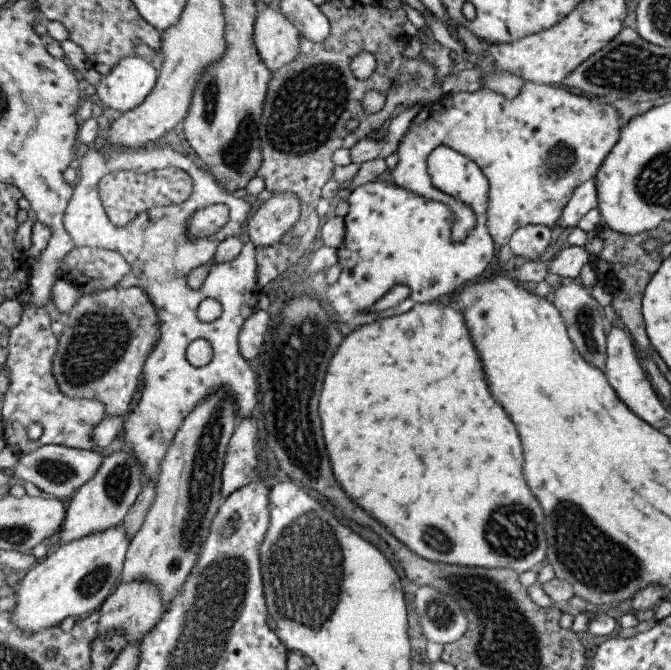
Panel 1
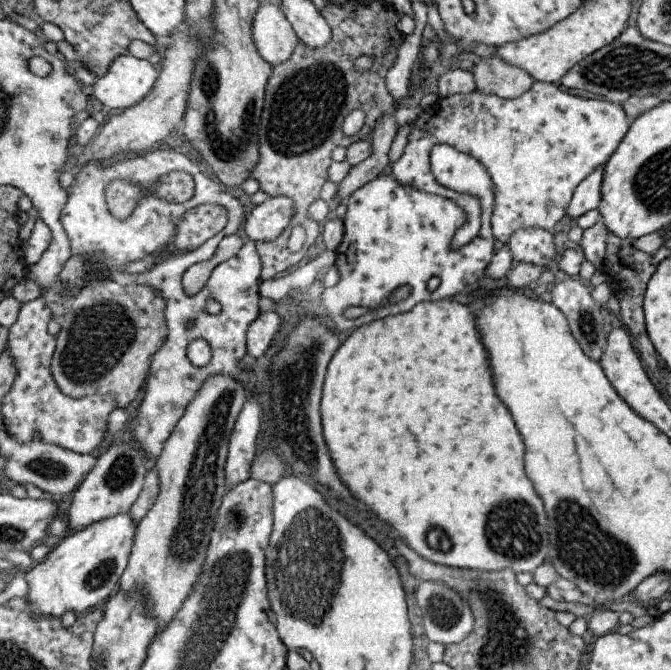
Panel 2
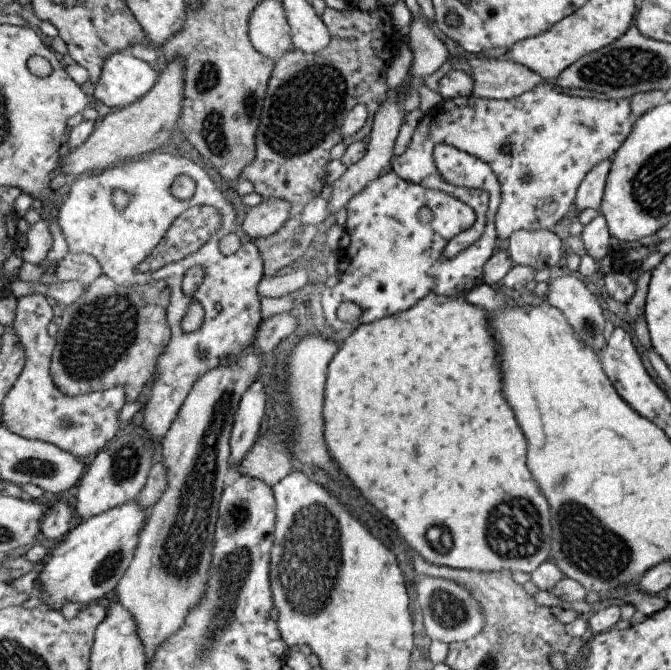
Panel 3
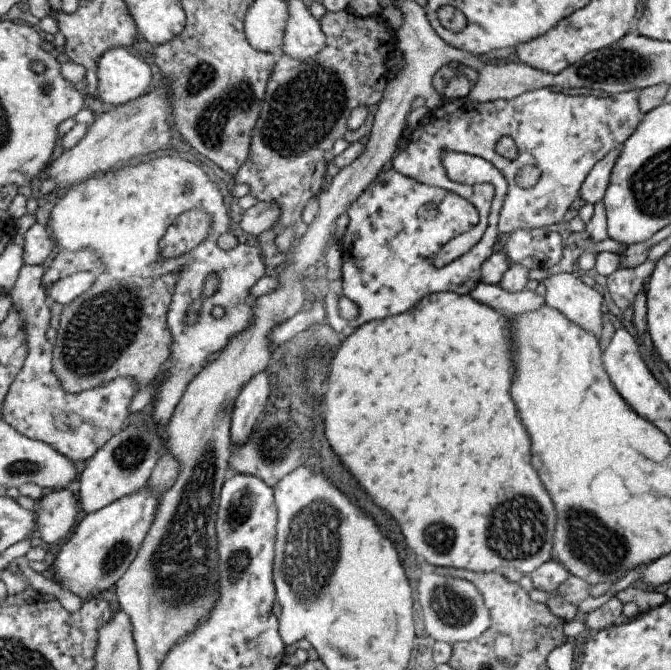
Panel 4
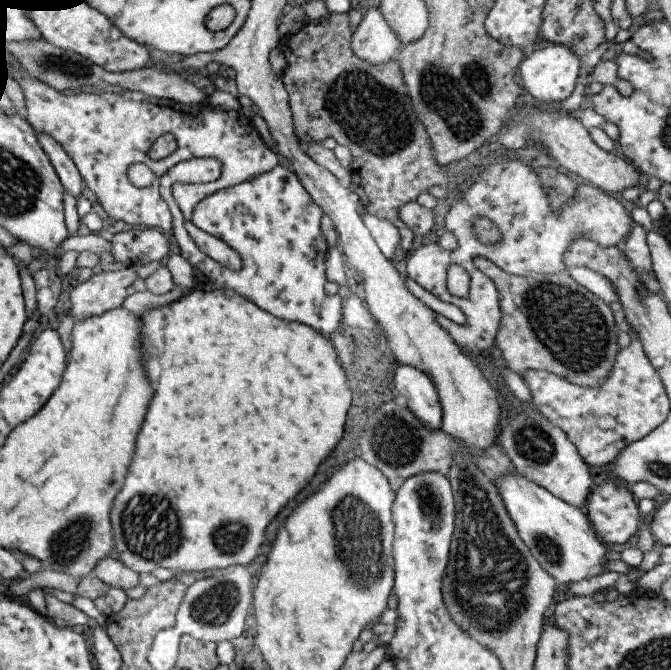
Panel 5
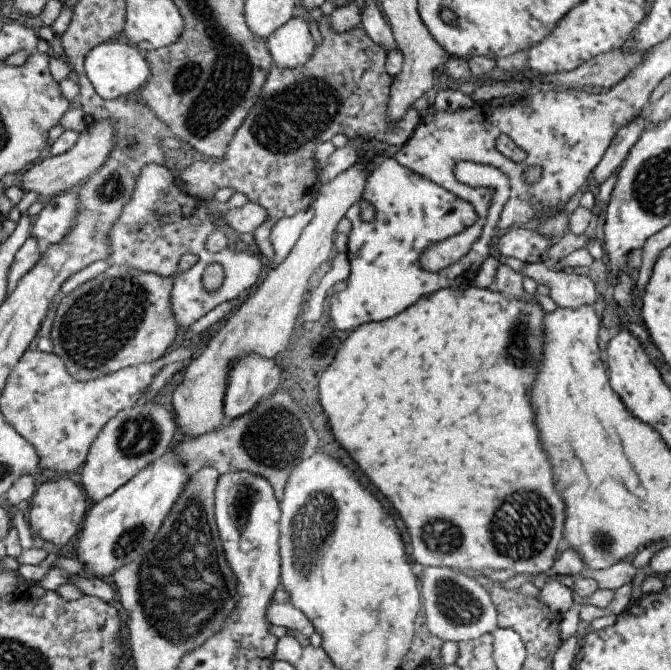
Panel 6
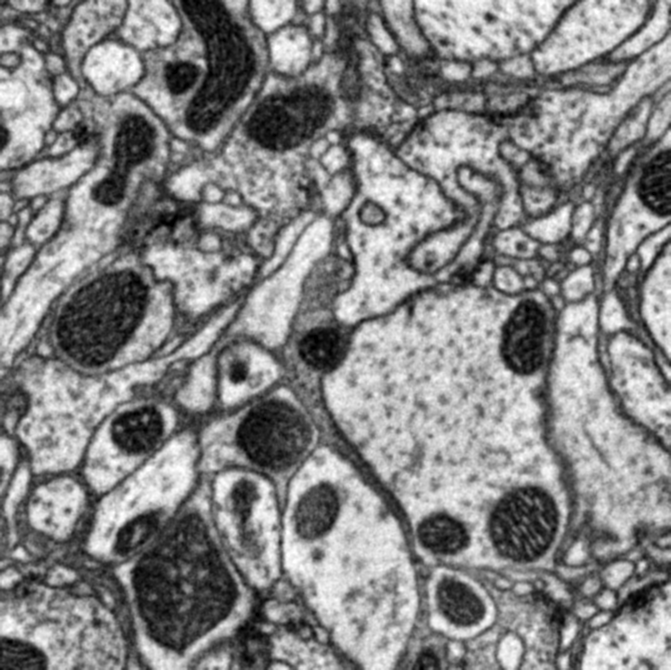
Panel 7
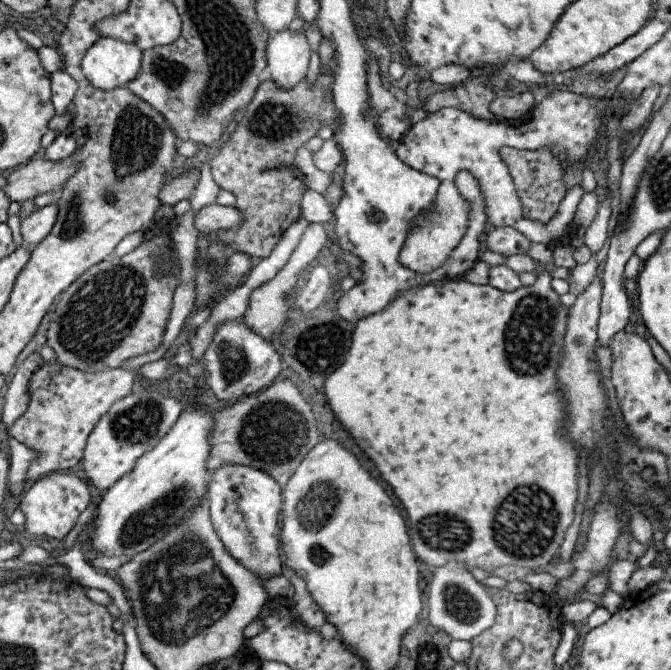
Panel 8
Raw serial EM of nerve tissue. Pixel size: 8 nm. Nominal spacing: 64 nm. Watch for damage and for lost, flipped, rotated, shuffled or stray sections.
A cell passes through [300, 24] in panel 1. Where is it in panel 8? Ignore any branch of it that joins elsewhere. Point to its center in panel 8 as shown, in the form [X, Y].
[287, 54]

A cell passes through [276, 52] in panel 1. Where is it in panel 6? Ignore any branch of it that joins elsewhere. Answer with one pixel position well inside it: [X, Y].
[268, 7]

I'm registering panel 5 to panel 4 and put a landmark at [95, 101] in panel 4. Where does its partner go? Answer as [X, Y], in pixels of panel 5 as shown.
[575, 101]

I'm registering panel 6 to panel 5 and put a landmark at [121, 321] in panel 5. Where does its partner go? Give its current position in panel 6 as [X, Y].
[549, 321]

